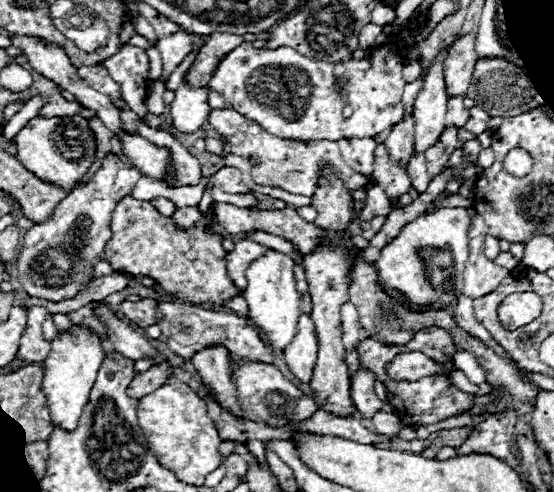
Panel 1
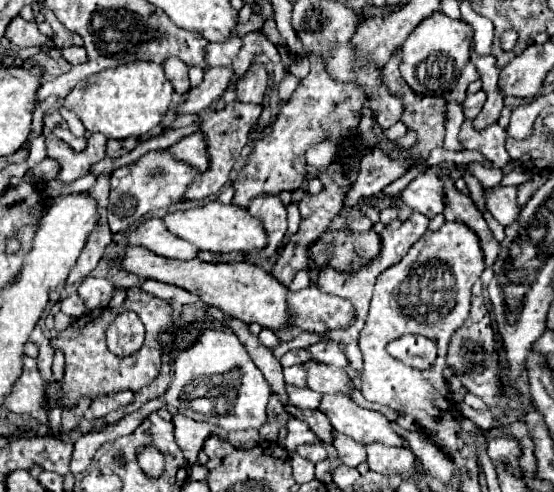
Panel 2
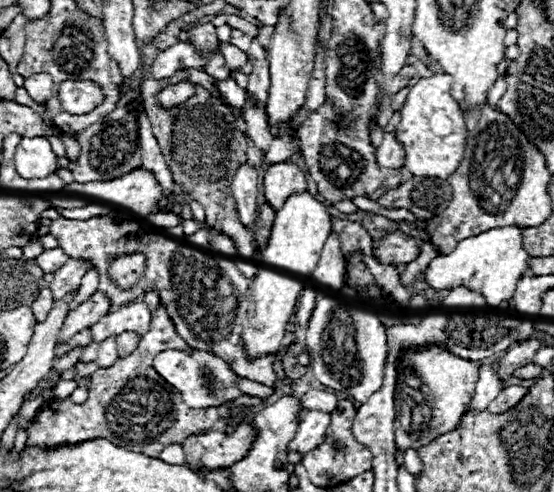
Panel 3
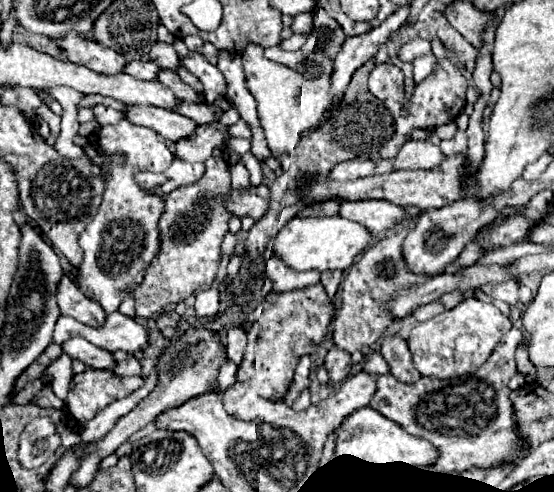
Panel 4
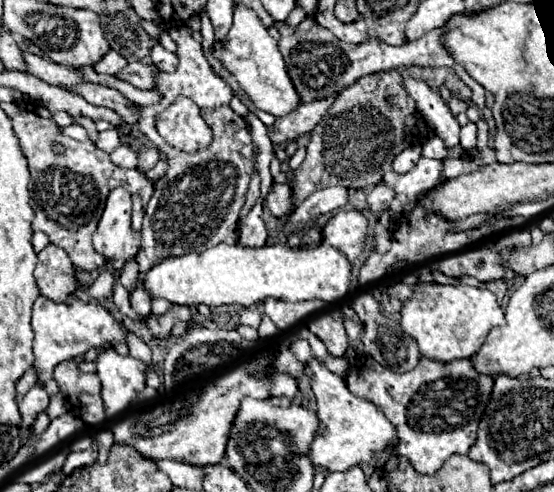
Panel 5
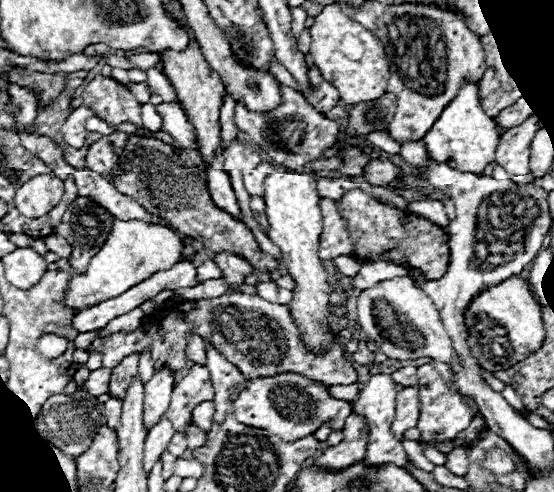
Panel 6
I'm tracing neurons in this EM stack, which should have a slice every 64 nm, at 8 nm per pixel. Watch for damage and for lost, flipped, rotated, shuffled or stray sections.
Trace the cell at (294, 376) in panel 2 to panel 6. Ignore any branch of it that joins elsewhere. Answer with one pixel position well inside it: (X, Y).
(195, 352)

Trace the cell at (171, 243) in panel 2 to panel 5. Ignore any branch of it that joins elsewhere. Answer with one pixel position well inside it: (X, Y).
(345, 230)

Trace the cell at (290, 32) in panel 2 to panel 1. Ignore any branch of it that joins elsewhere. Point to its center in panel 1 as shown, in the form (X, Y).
(33, 347)

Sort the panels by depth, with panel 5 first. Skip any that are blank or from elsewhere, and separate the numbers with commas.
5, 3, 6, 4, 1, 2

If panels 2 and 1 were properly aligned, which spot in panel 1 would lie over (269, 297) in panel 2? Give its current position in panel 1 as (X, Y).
(328, 240)

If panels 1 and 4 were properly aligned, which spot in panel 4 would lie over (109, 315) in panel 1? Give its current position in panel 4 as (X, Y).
(337, 406)

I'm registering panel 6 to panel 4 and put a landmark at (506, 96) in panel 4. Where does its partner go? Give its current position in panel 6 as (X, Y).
(104, 36)

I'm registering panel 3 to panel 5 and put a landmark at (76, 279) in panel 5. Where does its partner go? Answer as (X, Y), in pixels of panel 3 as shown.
(219, 434)

